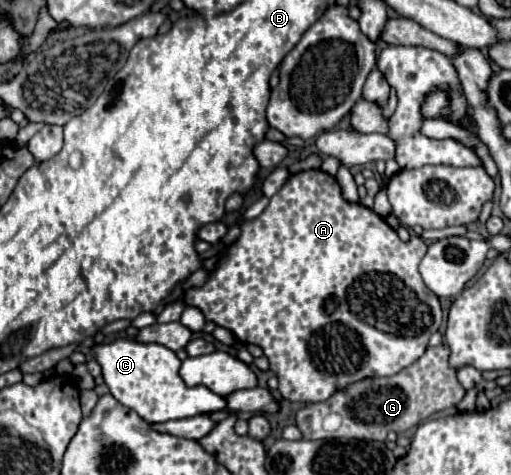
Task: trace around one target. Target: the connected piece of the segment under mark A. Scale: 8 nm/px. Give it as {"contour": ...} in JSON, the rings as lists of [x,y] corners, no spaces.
{"contour":[[[321,169],[317,171],[299,171],[289,175],[287,183],[269,199],[269,205],[265,211],[253,219],[245,221],[241,225],[241,235],[239,239],[227,249],[227,253],[219,259],[213,271],[209,271],[207,281],[201,287],[191,287],[183,295],[183,303],[189,307],[197,307],[205,321],[211,321],[219,327],[229,329],[241,343],[253,343],[259,345],[269,359],[271,371],[279,379],[279,393],[289,399],[289,401],[305,401],[305,403],[317,403],[329,399],[337,389],[345,389],[347,385],[361,381],[365,377],[387,377],[403,371],[411,363],[415,363],[427,349],[429,337],[439,329],[441,325],[441,305],[439,297],[429,291],[419,275],[419,263],[427,253],[427,245],[421,241],[421,237],[411,235],[407,243],[399,239],[399,235],[387,225],[383,217],[379,217],[373,209],[367,209],[359,203],[349,203],[343,199],[341,187],[337,179]]]}

